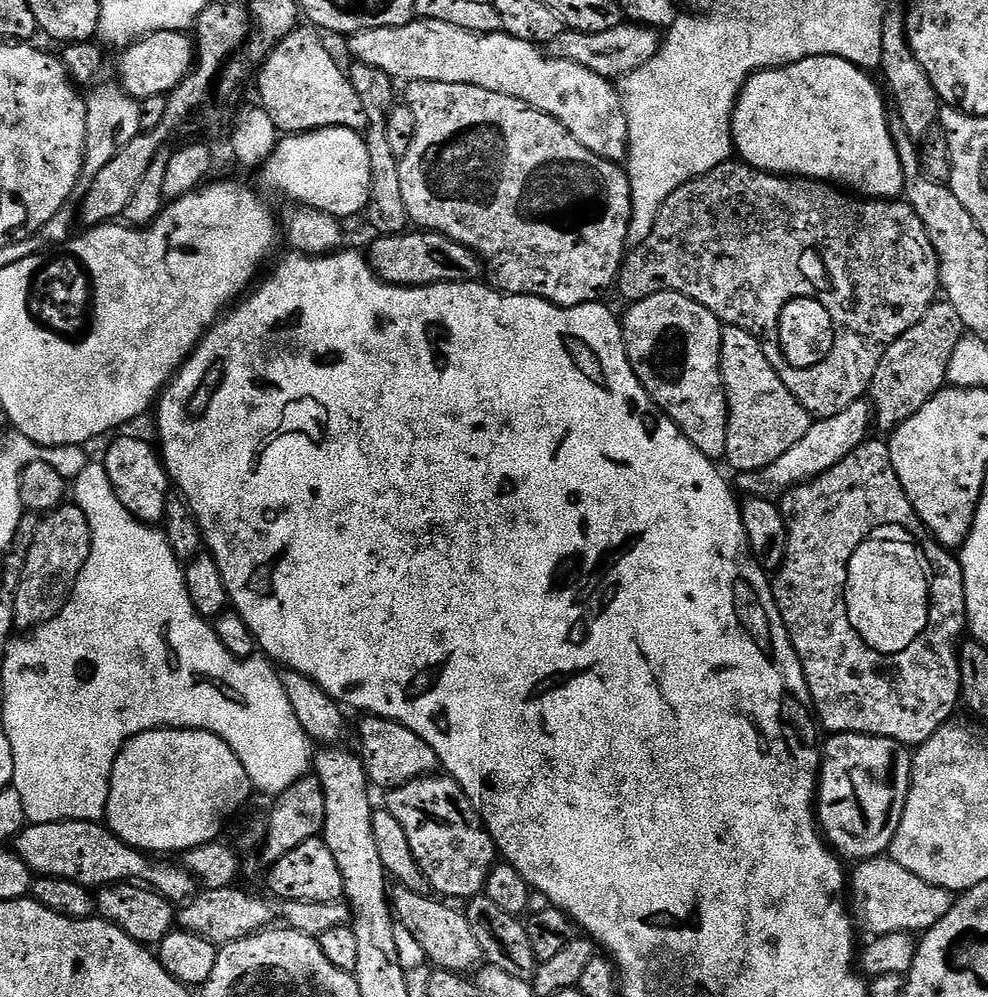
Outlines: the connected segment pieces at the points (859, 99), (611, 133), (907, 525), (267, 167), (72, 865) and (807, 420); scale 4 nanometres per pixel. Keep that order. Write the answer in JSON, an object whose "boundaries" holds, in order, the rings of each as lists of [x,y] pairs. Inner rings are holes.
{"boundaries":[[[[815,56],[800,60],[797,64],[788,64],[784,68],[770,68],[766,72],[756,72],[744,84],[740,97],[736,99],[736,109],[732,115],[732,143],[734,152],[743,163],[756,168],[759,172],[770,172],[778,176],[790,176],[805,180],[823,180],[844,190],[851,190],[864,198],[874,200],[895,200],[904,191],[902,166],[899,165],[898,154],[895,152],[891,132],[888,129],[889,110],[884,109],[884,100],[871,80],[869,73],[857,64],[851,64],[841,56]]],[[[414,18],[406,26],[382,26],[381,28],[367,28],[361,32],[351,33],[347,37],[348,48],[352,51],[352,60],[374,66],[382,70],[393,81],[411,82],[450,82],[451,84],[469,84],[482,86],[482,90],[494,90],[498,94],[506,94],[526,102],[539,112],[550,114],[586,150],[598,154],[602,158],[613,162],[620,162],[628,154],[628,119],[624,113],[624,101],[613,81],[607,76],[599,76],[586,66],[578,66],[578,62],[563,60],[561,56],[544,53],[545,49],[539,44],[532,44],[522,38],[509,36],[507,32],[491,32],[478,34],[470,30],[462,30],[458,26],[450,26],[450,22],[437,20],[421,20]]],[[[869,438],[865,440],[863,444],[859,444],[846,458],[842,458],[842,462],[838,462],[838,466],[826,470],[821,476],[815,476],[812,480],[796,485],[795,488],[788,489],[787,492],[779,497],[778,503],[780,505],[780,513],[784,515],[784,521],[786,522],[788,545],[786,546],[786,558],[782,562],[779,572],[775,573],[774,579],[772,580],[772,593],[776,599],[778,610],[782,614],[782,622],[790,634],[790,642],[802,662],[802,670],[804,671],[804,677],[808,683],[808,696],[810,697],[810,701],[812,700],[813,706],[816,707],[816,712],[820,715],[821,722],[829,728],[827,731],[832,734],[838,732],[857,732],[858,734],[866,734],[867,736],[885,736],[905,746],[919,746],[924,744],[941,726],[949,723],[949,721],[953,719],[952,711],[955,710],[956,703],[959,705],[962,700],[960,695],[960,657],[958,655],[958,645],[961,643],[962,637],[968,628],[968,611],[966,610],[964,571],[962,570],[959,559],[957,559],[949,549],[943,548],[943,546],[937,542],[936,537],[929,532],[928,527],[918,518],[914,506],[910,506],[910,498],[906,498],[906,490],[902,490],[902,482],[898,482],[898,474],[894,474],[894,462],[890,462],[890,450],[883,439],[875,440],[875,438]]],[[[319,128],[313,132],[288,134],[279,141],[272,155],[262,165],[264,180],[276,192],[285,192],[289,201],[299,202],[306,208],[317,208],[331,216],[347,218],[356,216],[368,207],[370,190],[370,154],[368,141],[363,135],[349,128]]],[[[63,820],[62,822],[50,822],[49,824],[28,824],[16,837],[14,850],[22,858],[22,862],[26,862],[26,866],[32,869],[36,876],[66,878],[70,882],[78,882],[82,886],[93,890],[99,890],[105,884],[139,882],[173,902],[190,900],[198,891],[196,880],[184,869],[183,863],[171,864],[168,861],[171,859],[157,858],[155,855],[141,852],[138,848],[131,848],[129,844],[117,838],[112,833],[111,828],[95,820]]],[[[725,327],[720,334],[720,373],[724,379],[724,389],[728,399],[726,464],[736,468],[737,473],[760,472],[772,465],[777,458],[782,458],[782,454],[786,454],[790,446],[802,442],[806,430],[810,430],[810,426],[814,423],[814,417],[811,412],[804,409],[802,402],[798,402],[798,398],[794,398],[794,394],[790,394],[786,382],[778,378],[759,340],[741,328]]]]}

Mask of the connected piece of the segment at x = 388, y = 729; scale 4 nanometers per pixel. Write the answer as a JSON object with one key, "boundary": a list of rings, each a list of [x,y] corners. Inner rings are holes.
{"boundary":[[[365,715],[361,720],[364,721],[360,724],[360,748],[364,752],[360,752],[365,774],[376,788],[400,788],[406,782],[437,771],[438,761],[434,750],[422,738],[418,738],[414,730],[381,716]]]}

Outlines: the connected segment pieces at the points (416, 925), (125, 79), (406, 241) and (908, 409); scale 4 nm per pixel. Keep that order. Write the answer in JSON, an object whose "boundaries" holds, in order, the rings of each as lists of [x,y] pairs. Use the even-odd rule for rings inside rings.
{"boundaries":[[[[399,886],[391,889],[390,903],[395,919],[414,934],[425,951],[429,965],[464,974],[469,971],[467,968],[475,969],[484,960],[482,946],[478,946],[478,938],[474,938],[474,930],[470,930],[468,917],[461,909],[459,912],[458,909],[451,908],[456,906],[435,895]]],[[[152,32],[128,45],[119,56],[119,87],[133,100],[145,102],[152,96],[167,97],[188,77],[196,63],[196,46],[193,37],[184,32]]],[[[409,230],[398,236],[377,235],[375,239],[366,251],[366,259],[378,279],[396,284],[399,288],[424,288],[428,284],[474,284],[486,272],[475,252],[437,232]]],[[[934,302],[918,323],[889,344],[882,362],[878,362],[878,370],[874,370],[870,385],[870,403],[877,429],[881,428],[884,434],[892,433],[906,422],[906,418],[914,418],[914,414],[934,398],[934,394],[946,387],[950,360],[965,336],[966,329],[962,318],[958,318],[958,310],[946,302]]]]}

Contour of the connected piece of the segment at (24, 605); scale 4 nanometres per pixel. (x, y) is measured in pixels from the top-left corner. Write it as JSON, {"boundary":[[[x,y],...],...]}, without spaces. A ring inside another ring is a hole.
{"boundary":[[[65,502],[41,519],[18,586],[17,629],[35,630],[64,609],[78,582],[78,574],[82,574],[82,566],[86,566],[86,558],[90,558],[91,545],[90,522],[86,522],[86,514],[82,514],[75,502]]]}

